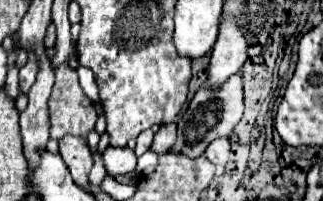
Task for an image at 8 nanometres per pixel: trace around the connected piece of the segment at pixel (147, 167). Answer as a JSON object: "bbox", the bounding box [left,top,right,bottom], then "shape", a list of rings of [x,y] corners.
{"bbox":[137,152,157,174],"shape":[[[145,152],[141,158],[139,158],[139,164],[137,164],[137,172],[139,174],[149,174],[153,172],[157,166],[157,154],[153,152]]]}

